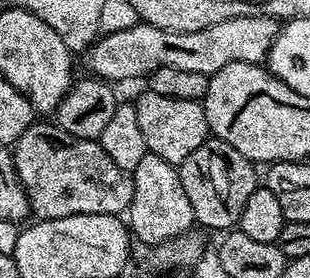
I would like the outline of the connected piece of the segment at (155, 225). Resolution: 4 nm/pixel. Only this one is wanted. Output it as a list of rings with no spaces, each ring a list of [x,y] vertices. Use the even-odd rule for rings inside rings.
[[[149,152],[133,172],[133,200],[129,211],[130,233],[138,241],[140,238],[147,248],[154,248],[162,242],[181,237],[195,225],[193,204],[189,204],[189,196],[185,196],[178,169],[172,163],[161,160],[161,156]]]

